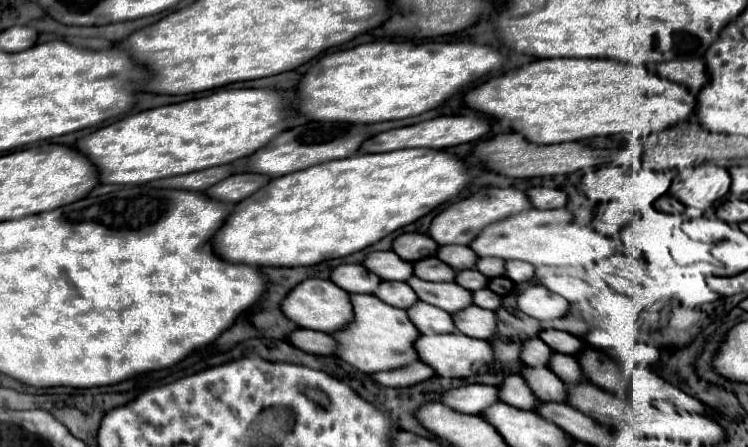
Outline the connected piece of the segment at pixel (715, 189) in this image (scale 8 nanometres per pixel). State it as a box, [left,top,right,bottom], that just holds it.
[669,165,731,209]

